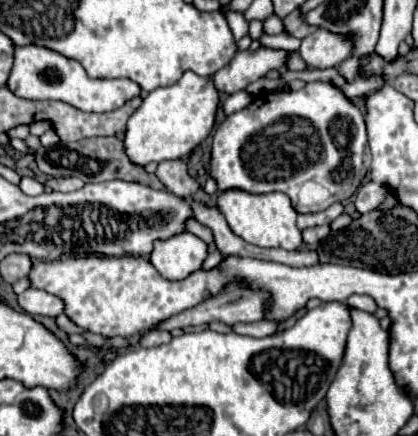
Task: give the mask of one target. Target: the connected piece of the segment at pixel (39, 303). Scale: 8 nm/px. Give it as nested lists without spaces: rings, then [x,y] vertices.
[[[28,288],[26,292],[18,294],[18,306],[30,316],[40,314],[40,316],[50,316],[50,318],[62,314],[62,308],[64,308],[60,298],[44,290],[34,290],[34,288]]]

